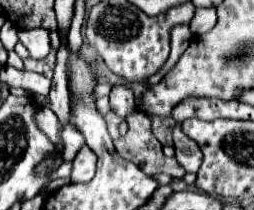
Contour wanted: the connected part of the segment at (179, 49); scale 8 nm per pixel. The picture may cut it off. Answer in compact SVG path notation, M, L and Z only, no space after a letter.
M176 25L172 31L170 31L170 57L168 61L164 63L164 69L160 69L160 73L152 75L148 79L148 85L154 85L162 81L162 77L176 65L176 61L180 59L180 55L188 49L190 45L190 39L192 39L192 31L188 25Z

